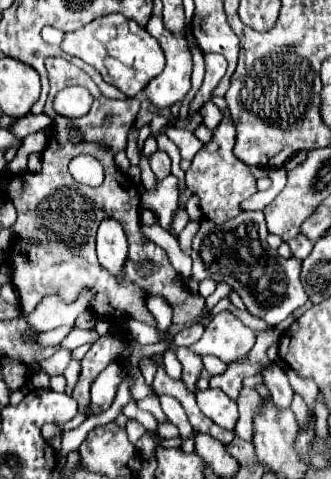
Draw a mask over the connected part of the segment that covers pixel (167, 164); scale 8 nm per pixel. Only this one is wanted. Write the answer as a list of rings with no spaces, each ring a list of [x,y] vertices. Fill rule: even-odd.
[[[155,151],[147,159],[149,159],[149,165],[151,165],[153,173],[157,175],[157,179],[163,179],[163,177],[167,177],[171,173],[171,159],[167,157],[167,153]]]

